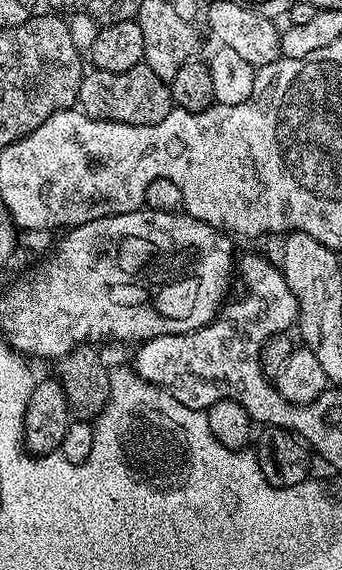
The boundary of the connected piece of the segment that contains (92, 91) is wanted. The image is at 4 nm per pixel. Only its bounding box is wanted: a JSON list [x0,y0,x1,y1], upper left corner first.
[78,62,173,126]

